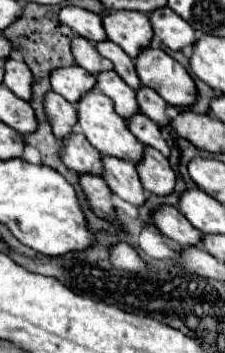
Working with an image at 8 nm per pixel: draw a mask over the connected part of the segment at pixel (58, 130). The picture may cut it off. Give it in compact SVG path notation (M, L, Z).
M52 90L48 92L48 96L44 96L44 112L46 112L48 122L52 124L54 136L58 140L66 138L68 132L72 132L72 128L78 122L76 106L70 104L68 100L64 100L60 94L56 94Z

